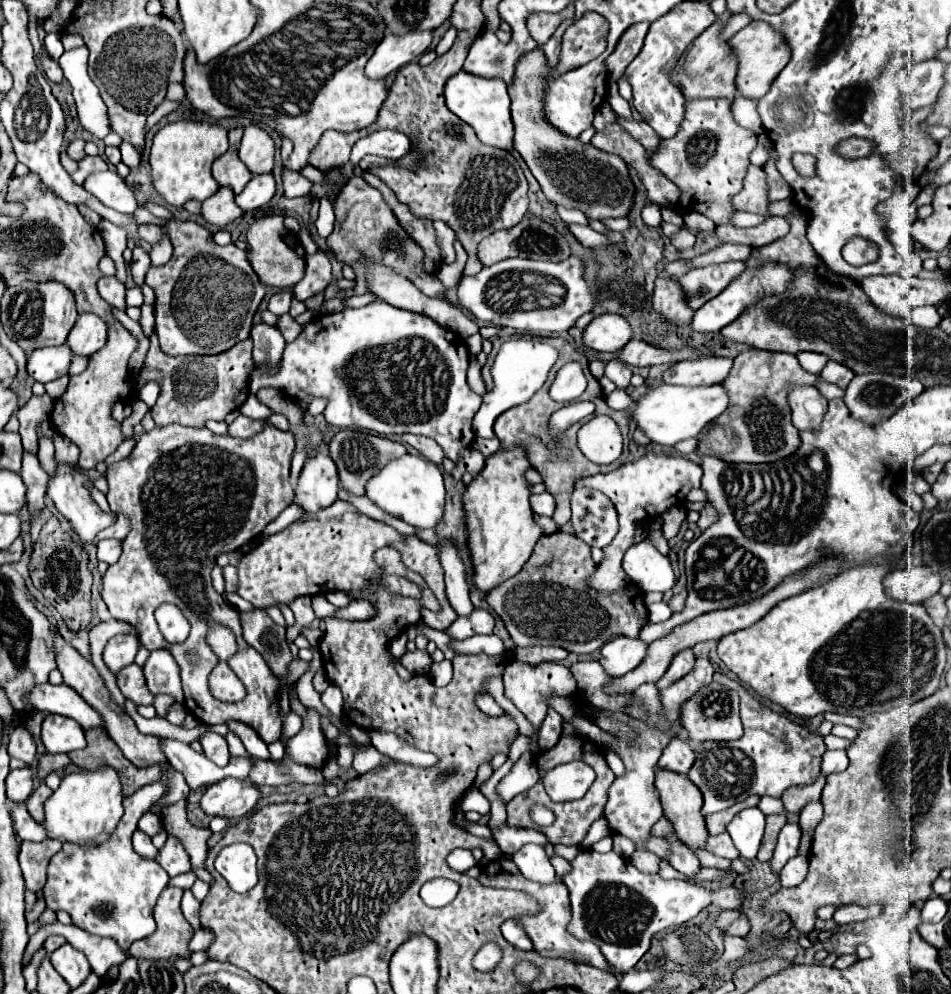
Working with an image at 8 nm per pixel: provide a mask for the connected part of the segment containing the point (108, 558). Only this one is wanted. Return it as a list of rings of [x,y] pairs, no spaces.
[[[107,538],[107,540],[99,540],[97,542],[97,558],[107,562],[107,564],[115,564],[121,556],[121,540],[115,540],[115,538]]]

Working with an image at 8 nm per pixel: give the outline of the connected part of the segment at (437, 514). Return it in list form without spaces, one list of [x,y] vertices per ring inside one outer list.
[[[403,454],[401,458],[391,460],[391,464],[381,468],[375,476],[367,480],[365,496],[385,514],[395,516],[415,528],[435,528],[435,524],[439,524],[439,520],[443,518],[445,506],[443,476],[439,466],[425,460],[423,456]]]

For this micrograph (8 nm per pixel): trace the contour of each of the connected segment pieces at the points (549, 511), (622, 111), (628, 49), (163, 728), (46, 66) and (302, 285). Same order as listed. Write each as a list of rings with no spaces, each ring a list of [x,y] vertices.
[[[549,492],[543,494],[531,494],[529,498],[531,508],[535,514],[543,514],[543,516],[553,516],[555,511],[555,498]]]
[[[610,82],[609,84],[608,102],[611,104],[611,108],[613,108],[619,116],[623,116],[623,118],[631,118],[630,104],[627,100],[623,100],[623,98],[619,96],[617,82]]]
[[[651,22],[631,24],[631,28],[627,28],[627,32],[623,32],[613,54],[605,62],[605,68],[607,68],[611,80],[617,80],[623,74],[623,68],[627,68],[627,64],[639,54],[643,40],[645,40],[645,34],[649,30],[649,24]]]
[[[125,700],[125,712],[135,720],[135,724],[137,724],[137,728],[143,732],[143,734],[157,734],[157,736],[161,736],[161,738],[173,738],[173,740],[181,740],[181,742],[187,742],[187,744],[191,744],[193,740],[199,740],[199,736],[203,736],[205,732],[217,732],[217,734],[221,734],[221,736],[225,736],[227,732],[229,732],[229,728],[227,728],[227,724],[217,724],[210,726],[209,724],[199,724],[197,728],[193,728],[193,730],[185,730],[185,728],[181,728],[181,726],[173,726],[171,722],[167,722],[165,718],[151,718],[151,720],[147,720],[147,718],[143,718],[143,716],[139,716],[139,712],[137,712],[137,706],[131,702],[131,700]]]
[[[43,52],[41,62],[43,62],[43,70],[45,70],[45,74],[47,74],[49,80],[53,80],[53,82],[63,82],[63,70],[59,68],[59,64],[57,64],[55,60],[51,60],[51,58],[47,56],[47,52]]]
[[[317,250],[316,254],[307,256],[306,260],[305,276],[297,286],[293,286],[293,296],[301,302],[319,290],[325,290],[333,282],[331,260],[325,252]]]

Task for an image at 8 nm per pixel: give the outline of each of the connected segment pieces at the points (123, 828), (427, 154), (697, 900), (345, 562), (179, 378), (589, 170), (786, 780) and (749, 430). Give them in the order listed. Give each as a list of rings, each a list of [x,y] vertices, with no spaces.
[[[165,772],[155,784],[139,788],[135,794],[123,798],[125,814],[111,834],[107,844],[99,848],[77,848],[75,844],[63,844],[63,848],[51,858],[47,868],[47,884],[43,888],[45,902],[51,910],[65,910],[71,914],[73,924],[97,934],[109,936],[127,950],[135,940],[155,932],[153,908],[169,882],[167,872],[149,858],[139,856],[131,846],[131,834],[137,830],[139,818],[165,794]]]
[[[457,32],[451,50],[429,66],[419,66],[417,62],[403,66],[397,72],[389,96],[381,106],[377,122],[365,130],[351,134],[337,130],[325,132],[317,146],[311,150],[307,164],[315,166],[321,172],[327,172],[349,160],[351,148],[359,138],[375,130],[403,132],[417,144],[421,168],[413,172],[395,164],[387,164],[370,166],[367,171],[379,176],[397,194],[397,198],[411,208],[415,216],[449,222],[449,228],[457,234],[465,252],[469,256],[475,256],[477,246],[483,238],[497,230],[519,224],[527,214],[527,180],[519,162],[509,152],[485,146],[475,136],[475,130],[445,106],[443,86],[453,74],[463,68],[471,42],[473,40],[469,32]]]
[[[583,850],[571,864],[573,870],[563,876],[563,882],[567,884],[571,898],[571,922],[567,926],[567,932],[571,932],[579,940],[599,944],[615,974],[629,972],[649,950],[651,938],[657,932],[679,928],[715,900],[715,894],[699,884],[689,884],[687,880],[663,880],[659,874],[643,874],[629,860],[623,860],[613,850],[607,854]]]
[[[337,500],[323,510],[321,516],[301,518],[293,522],[283,532],[277,532],[265,538],[255,550],[243,556],[239,562],[239,590],[237,594],[249,600],[255,608],[277,606],[279,602],[289,604],[289,600],[303,594],[321,594],[321,590],[359,590],[363,582],[377,574],[373,554],[379,548],[395,548],[401,554],[401,562],[423,576],[437,602],[441,604],[439,612],[421,608],[421,620],[437,630],[445,630],[457,620],[455,610],[447,600],[443,584],[443,568],[439,564],[437,548],[425,544],[417,536],[403,538],[395,528],[371,520],[349,502]]]
[[[157,334],[149,336],[151,348],[147,352],[141,372],[135,376],[135,388],[155,380],[161,388],[155,408],[151,408],[155,424],[179,422],[193,428],[203,428],[207,420],[225,420],[225,416],[237,410],[249,396],[247,376],[253,370],[253,342],[239,342],[235,348],[217,356],[167,356],[161,352]]]
[[[541,52],[523,56],[515,72],[515,84],[509,86],[515,150],[523,156],[545,196],[553,204],[577,208],[587,218],[595,220],[627,216],[633,202],[633,184],[625,162],[615,154],[607,154],[591,144],[581,144],[577,138],[571,140],[561,132],[555,132],[555,128],[543,120],[543,80],[547,80],[545,56]]]
[[[717,672],[713,680],[739,692],[745,734],[733,742],[701,742],[695,746],[697,758],[687,776],[703,794],[703,816],[725,810],[751,794],[781,798],[787,788],[813,784],[819,778],[821,756],[827,750],[823,736],[809,732],[807,728],[789,720],[785,714],[761,704],[739,682],[727,678],[725,674]]]
[[[755,348],[741,352],[733,360],[729,376],[721,382],[729,396],[729,406],[719,416],[719,424],[729,424],[735,430],[741,430],[741,444],[733,452],[733,462],[775,462],[789,456],[789,452],[795,452],[801,440],[797,428],[791,422],[791,408],[787,404],[789,386],[815,386],[819,380],[819,376],[805,372],[791,354],[777,354]]]

